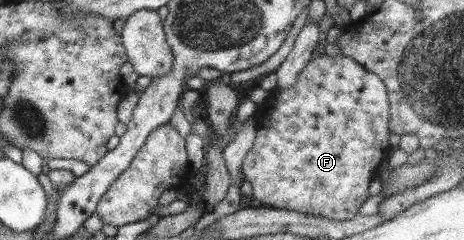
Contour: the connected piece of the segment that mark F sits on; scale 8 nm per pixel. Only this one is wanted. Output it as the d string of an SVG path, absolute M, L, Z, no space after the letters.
M322 54L315 59L311 59L309 63L299 75L296 85L287 87L287 89L275 89L270 84L271 94L266 102L259 105L258 112L255 114L257 121L257 136L246 158L242 164L242 173L244 180L253 186L254 199L259 201L262 207L275 208L280 210L296 211L306 215L316 215L318 218L326 218L335 221L346 221L353 219L359 213L360 207L364 203L368 203L368 199L372 199L372 181L380 171L380 163L390 159L392 156L392 131L389 130L390 106L387 86L375 72L368 71L362 67L355 59L344 55L332 57Z

